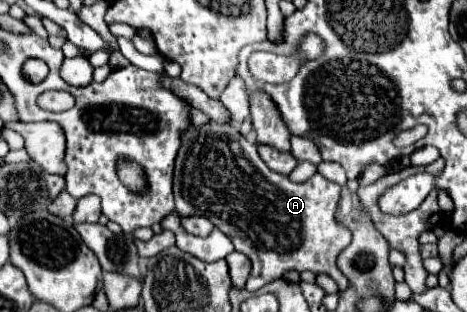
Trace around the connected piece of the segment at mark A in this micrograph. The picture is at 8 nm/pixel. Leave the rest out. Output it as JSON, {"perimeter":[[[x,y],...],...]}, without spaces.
{"perimeter":[[[207,123],[203,127],[189,127],[189,131],[183,135],[183,145],[175,161],[173,193],[175,209],[181,217],[205,215],[219,231],[223,231],[233,241],[237,251],[245,253],[253,261],[253,269],[245,285],[249,291],[257,291],[259,287],[281,279],[281,275],[287,271],[313,271],[315,275],[323,271],[339,285],[341,291],[347,287],[345,275],[335,265],[337,255],[351,243],[349,229],[339,227],[335,221],[335,207],[341,195],[341,187],[327,181],[319,173],[315,173],[305,183],[293,183],[285,175],[271,171],[259,157],[257,145],[249,143],[233,125]]]}

